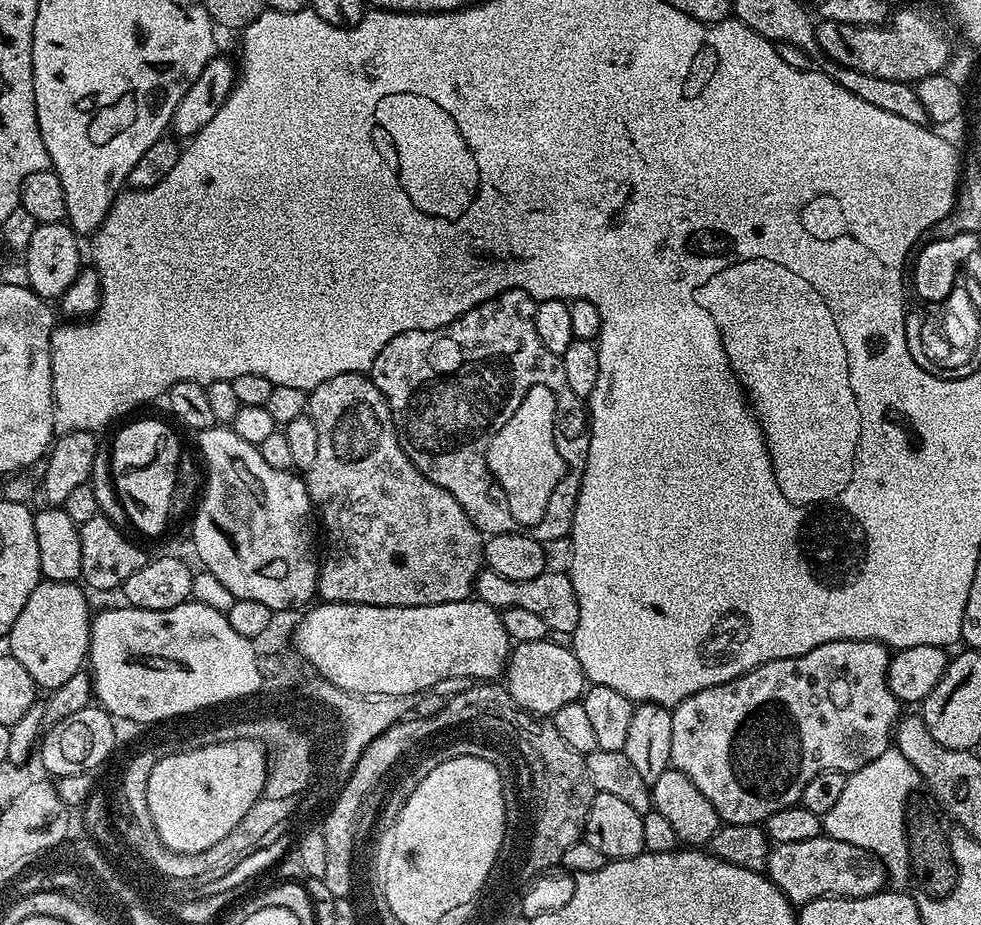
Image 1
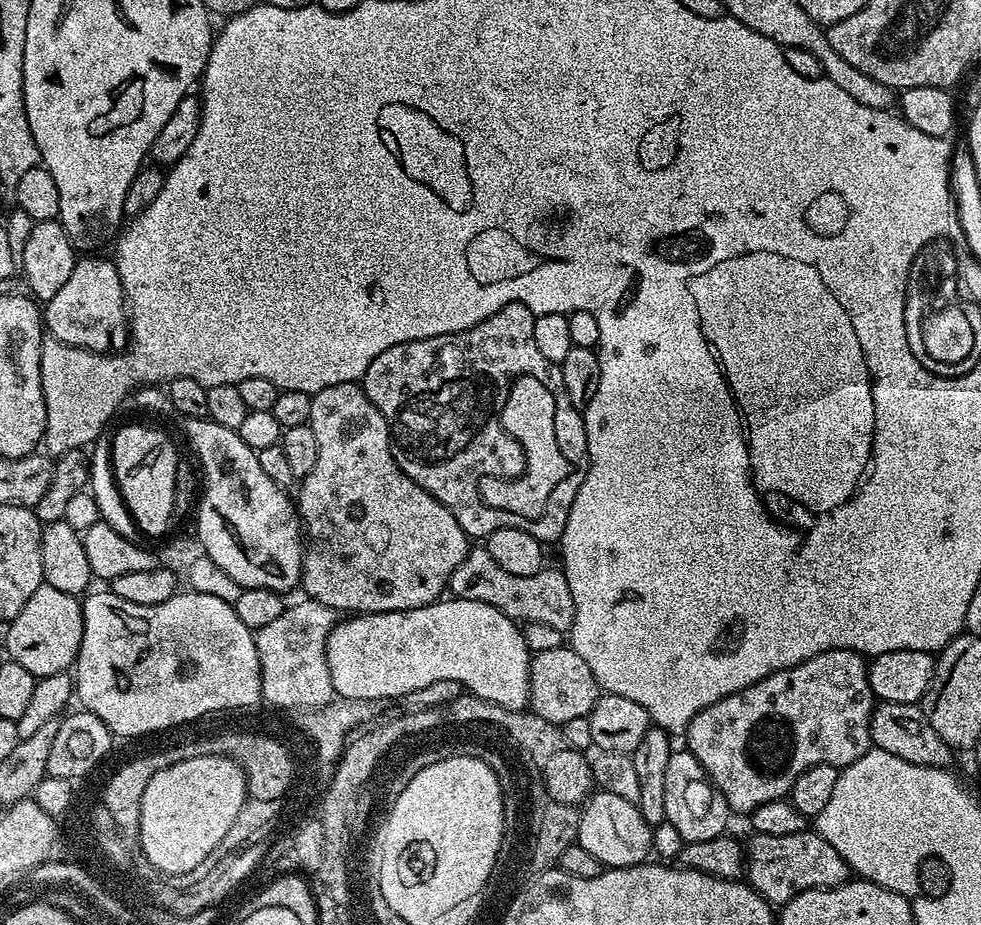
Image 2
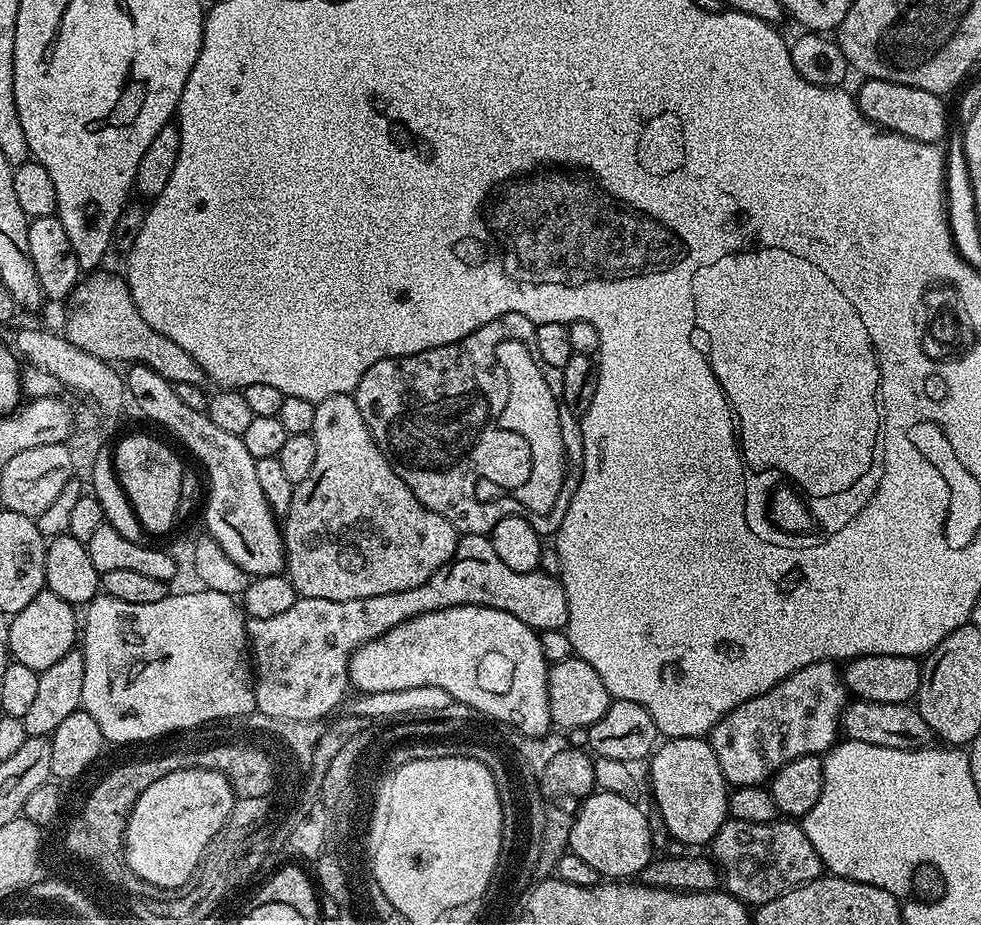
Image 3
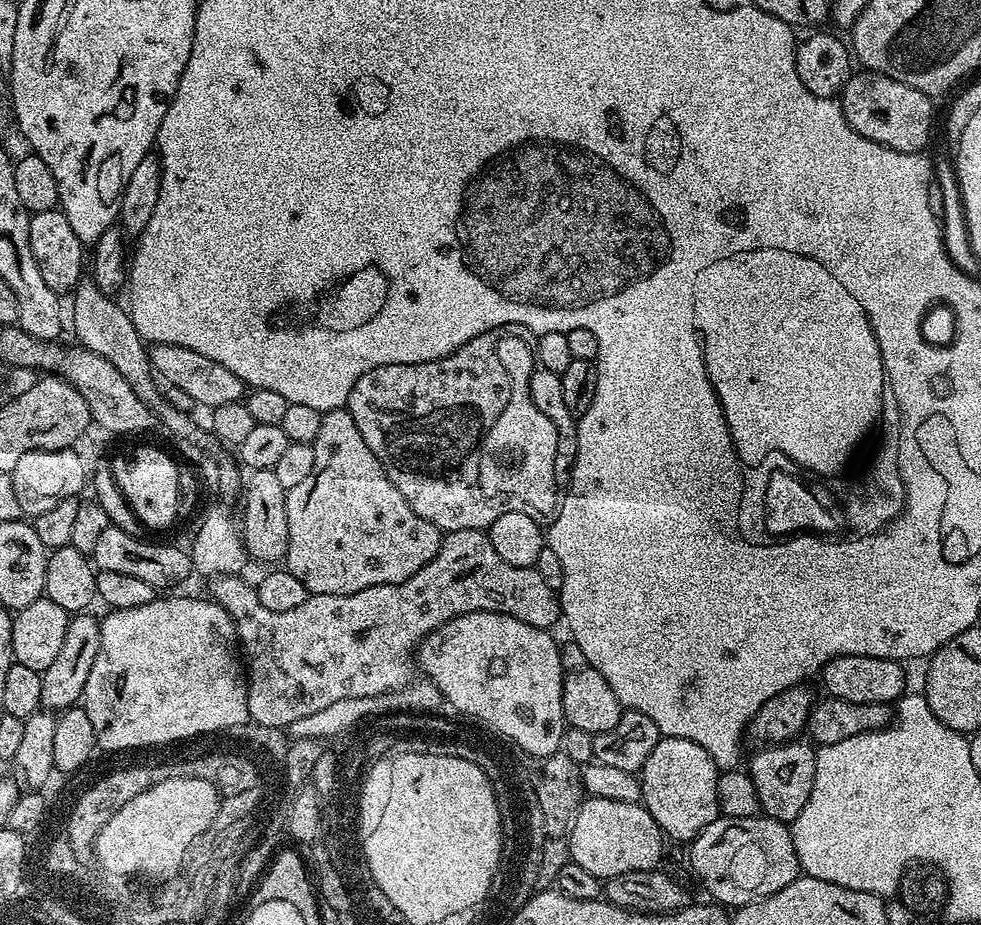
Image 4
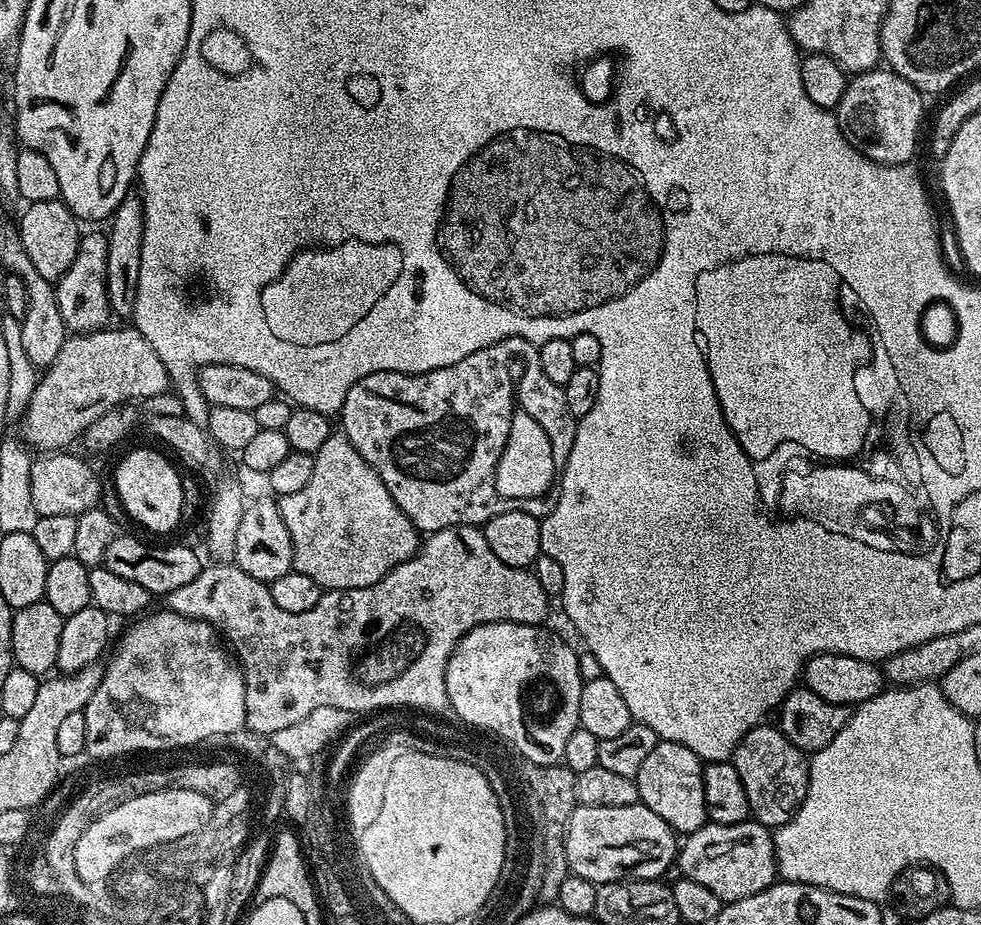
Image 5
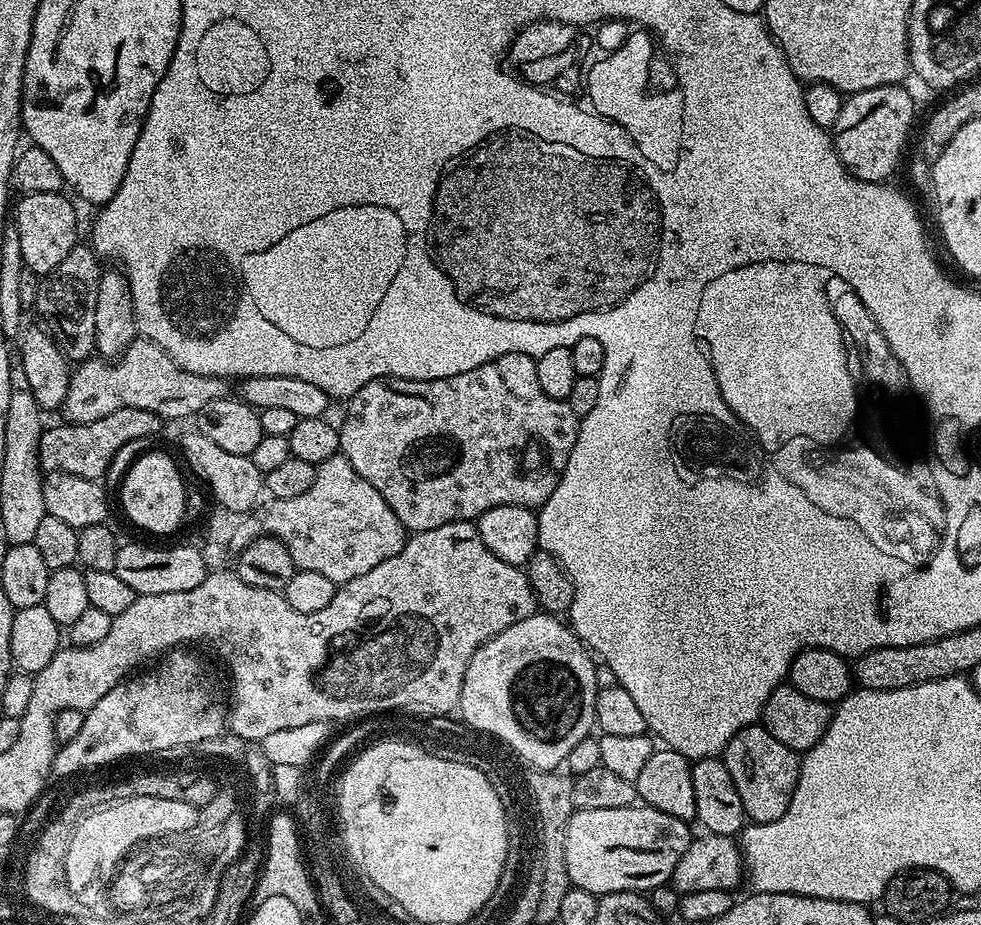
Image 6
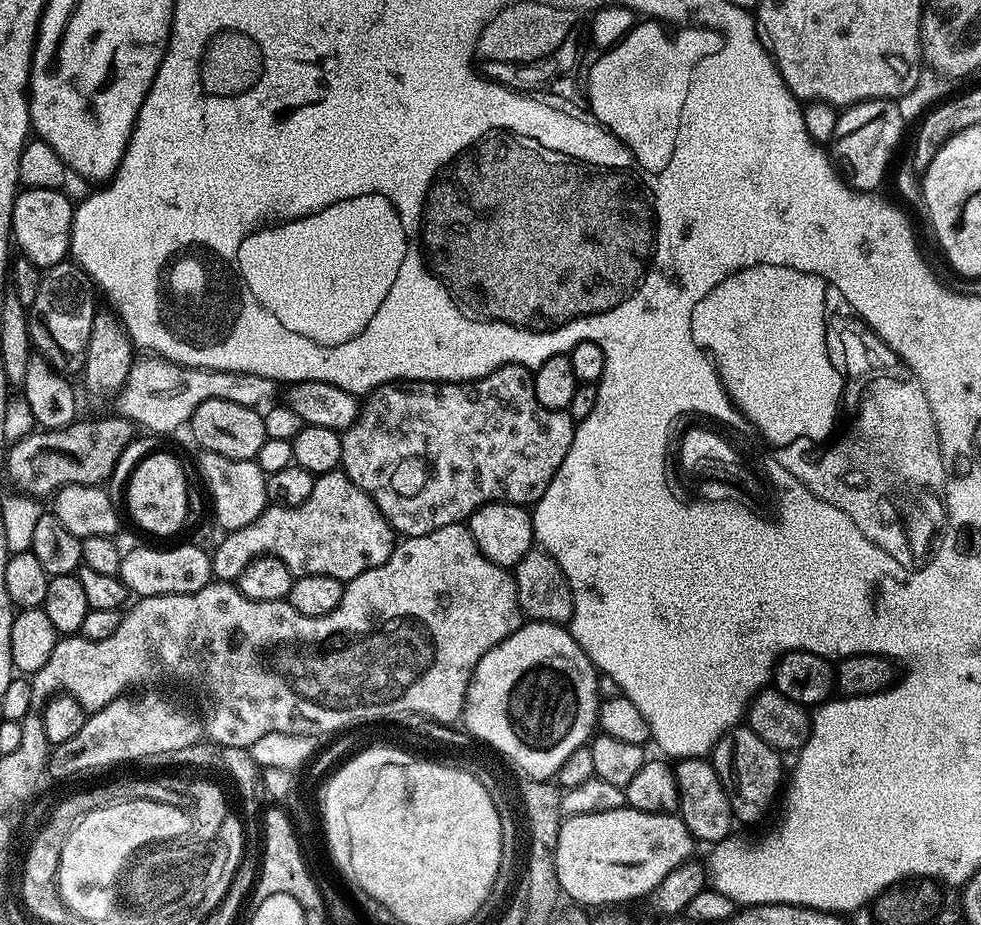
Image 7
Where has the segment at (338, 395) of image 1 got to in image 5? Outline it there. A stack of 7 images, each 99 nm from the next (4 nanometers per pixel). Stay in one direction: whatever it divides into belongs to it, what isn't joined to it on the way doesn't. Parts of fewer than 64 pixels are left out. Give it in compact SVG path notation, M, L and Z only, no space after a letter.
M334 434L326 438L322 450L314 453L314 475L306 482L298 494L286 494L279 497L282 522L290 530L292 539L292 567L295 571L314 578L322 590L334 588L365 588L374 586L394 566L406 562L416 555L416 549L422 543L421 533L406 518L406 514L394 502L386 482L354 450L354 446L343 434Z

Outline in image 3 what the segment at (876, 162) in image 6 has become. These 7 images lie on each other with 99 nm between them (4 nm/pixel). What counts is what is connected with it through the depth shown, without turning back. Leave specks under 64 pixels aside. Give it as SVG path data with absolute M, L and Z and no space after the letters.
M865 79L863 83L860 92L855 93L856 105L869 122L918 142L935 144L945 139L950 124L948 112L944 109L945 101L941 97L930 94L930 90L918 90L914 86L902 86L898 82Z

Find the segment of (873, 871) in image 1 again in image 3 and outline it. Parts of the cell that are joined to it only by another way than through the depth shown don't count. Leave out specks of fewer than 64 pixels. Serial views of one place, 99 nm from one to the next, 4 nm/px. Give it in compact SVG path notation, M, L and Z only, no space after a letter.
M729 818L724 821L718 834L713 838L710 856L720 869L723 887L745 906L759 906L770 902L806 882L817 880L825 871L818 850L810 846L810 838L806 838L803 827L788 818L777 818L770 822L742 822Z

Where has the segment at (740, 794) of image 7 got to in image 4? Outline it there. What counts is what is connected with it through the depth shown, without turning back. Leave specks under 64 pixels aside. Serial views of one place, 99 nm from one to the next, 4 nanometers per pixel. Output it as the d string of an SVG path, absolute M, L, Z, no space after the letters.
M789 742L775 746L764 746L752 756L746 765L748 777L754 782L754 790L758 790L758 802L763 815L791 825L792 821L802 814L802 806L806 806L806 798L810 798L810 790L814 790L814 774L817 749L811 743Z

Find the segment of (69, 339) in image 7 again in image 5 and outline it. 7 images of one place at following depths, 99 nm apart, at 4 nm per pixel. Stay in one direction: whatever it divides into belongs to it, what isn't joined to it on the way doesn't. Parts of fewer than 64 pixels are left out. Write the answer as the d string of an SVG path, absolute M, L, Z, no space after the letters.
M85 231L78 242L78 254L74 254L74 262L70 262L70 270L66 270L61 280L55 281L58 314L62 314L62 322L69 333L99 332L109 323L106 298L107 250L108 238L103 231Z

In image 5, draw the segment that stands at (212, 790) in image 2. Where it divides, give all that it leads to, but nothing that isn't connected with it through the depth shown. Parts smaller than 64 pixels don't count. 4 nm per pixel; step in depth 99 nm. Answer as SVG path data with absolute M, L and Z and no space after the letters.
M160 788L138 798L116 804L103 812L98 819L90 822L91 830L80 835L80 840L70 848L70 860L76 864L76 875L85 878L108 872L109 866L125 850L137 848L154 840L168 840L172 845L184 842L196 832L203 832L209 827L214 801L198 790L181 788Z

